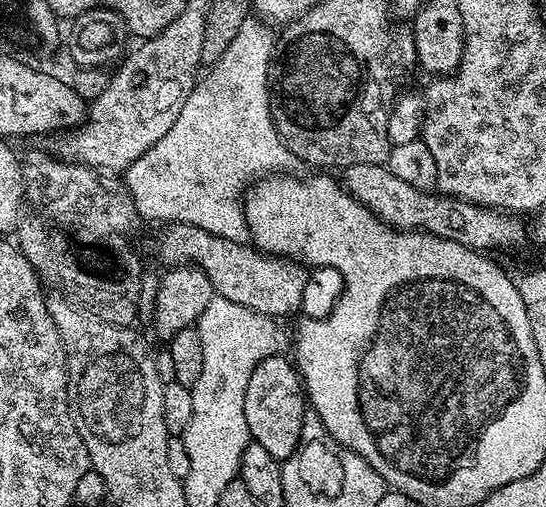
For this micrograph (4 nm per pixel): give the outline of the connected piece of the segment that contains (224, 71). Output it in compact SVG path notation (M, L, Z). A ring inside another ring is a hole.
M255 16L247 17L237 36L233 36L233 44L225 48L222 58L206 71L207 75L203 74L196 81L194 90L189 92L188 99L169 132L143 156L133 160L127 170L122 171L122 185L140 219L148 218L151 222L163 222L162 224L184 222L218 238L243 242L249 234L247 217L243 214L243 199L248 187L260 178L300 169L299 159L280 140L275 122L271 119L269 75L277 38L274 33L271 35L270 29L272 27L266 21Z

